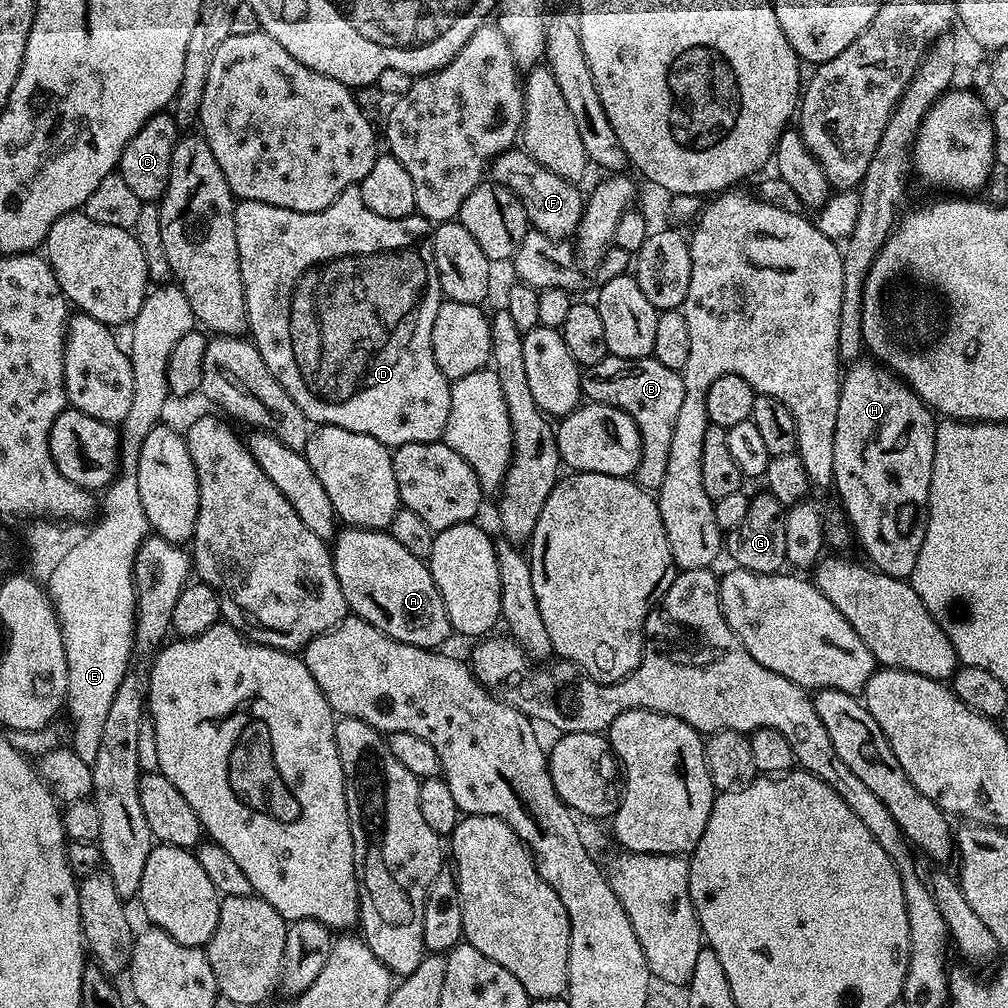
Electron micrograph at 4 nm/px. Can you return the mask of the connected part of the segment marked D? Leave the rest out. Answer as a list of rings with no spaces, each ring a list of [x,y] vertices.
[[[354,187],[342,190],[333,204],[317,212],[295,212],[270,206],[266,202],[239,201],[234,214],[234,234],[238,234],[238,262],[248,311],[246,328],[249,333],[252,331],[250,339],[258,354],[262,354],[262,362],[270,366],[270,374],[274,374],[286,394],[298,402],[298,410],[306,414],[308,421],[316,426],[329,424],[364,432],[370,438],[378,438],[378,442],[387,444],[392,450],[410,442],[434,442],[443,437],[446,418],[450,418],[452,384],[444,377],[442,370],[438,370],[438,362],[434,362],[432,335],[442,293],[438,270],[434,266],[430,221],[426,217],[413,214],[401,220],[382,218],[382,214],[374,214],[374,210],[362,202],[359,187]]]

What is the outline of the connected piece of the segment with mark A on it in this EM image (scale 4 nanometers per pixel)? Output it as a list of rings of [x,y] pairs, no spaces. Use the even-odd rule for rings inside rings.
[[[348,526],[337,531],[330,551],[334,574],[351,615],[361,616],[398,642],[419,648],[439,649],[453,635],[432,571],[425,561],[403,548],[391,531]]]

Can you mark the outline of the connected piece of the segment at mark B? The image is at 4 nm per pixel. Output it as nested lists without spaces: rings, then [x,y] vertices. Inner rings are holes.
[[[608,355],[602,362],[581,371],[580,390],[589,401],[621,408],[630,414],[630,418],[634,418],[634,426],[638,426],[638,434],[642,438],[642,458],[636,467],[634,479],[642,488],[660,488],[670,459],[674,422],[682,406],[683,375],[651,358],[627,360]]]

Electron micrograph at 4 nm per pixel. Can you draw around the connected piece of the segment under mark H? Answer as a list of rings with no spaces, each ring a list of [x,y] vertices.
[[[857,362],[847,369],[840,382],[840,397],[838,398],[838,426],[834,430],[834,474],[832,483],[834,492],[840,495],[840,504],[844,507],[847,523],[854,533],[854,540],[860,543],[865,552],[867,563],[878,572],[885,572],[888,576],[901,578],[911,577],[914,562],[918,562],[918,550],[922,550],[922,538],[926,538],[926,522],[928,521],[928,495],[930,494],[930,470],[934,470],[934,438],[936,437],[937,417],[914,394],[911,388],[900,377],[875,363]]]

